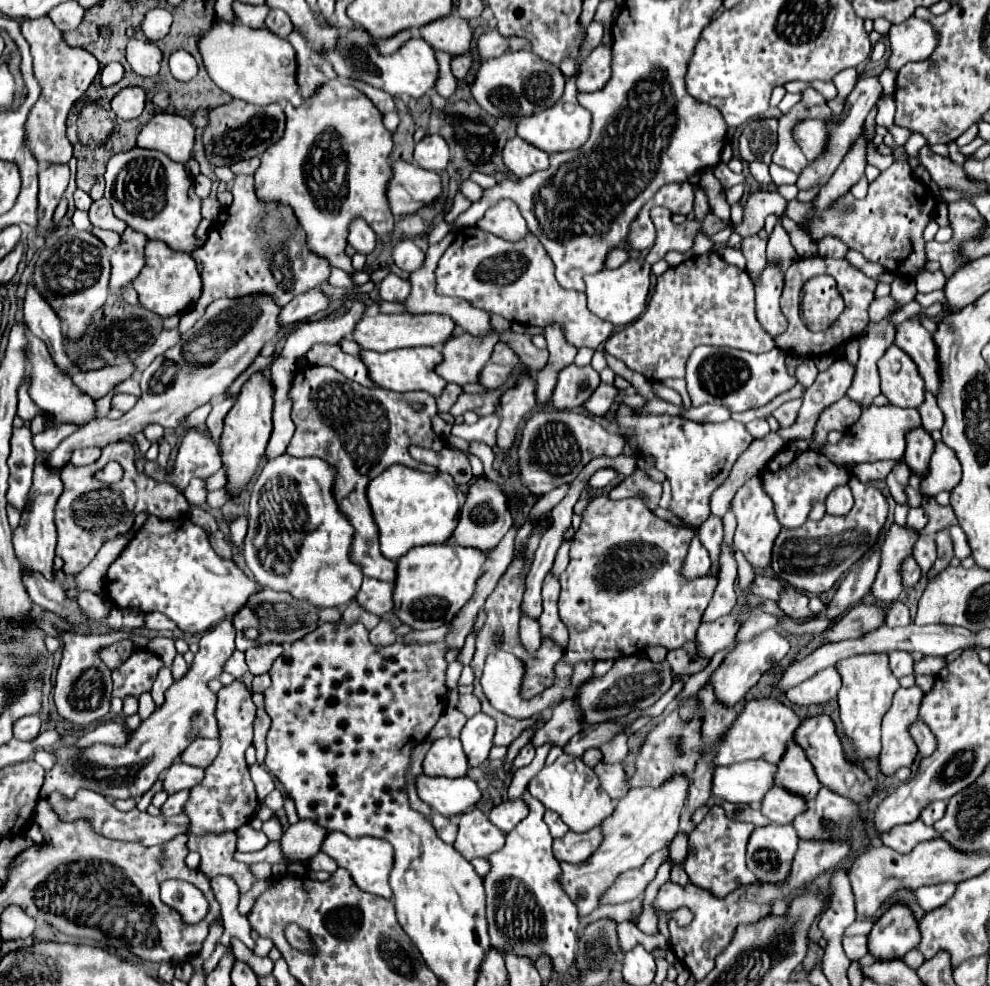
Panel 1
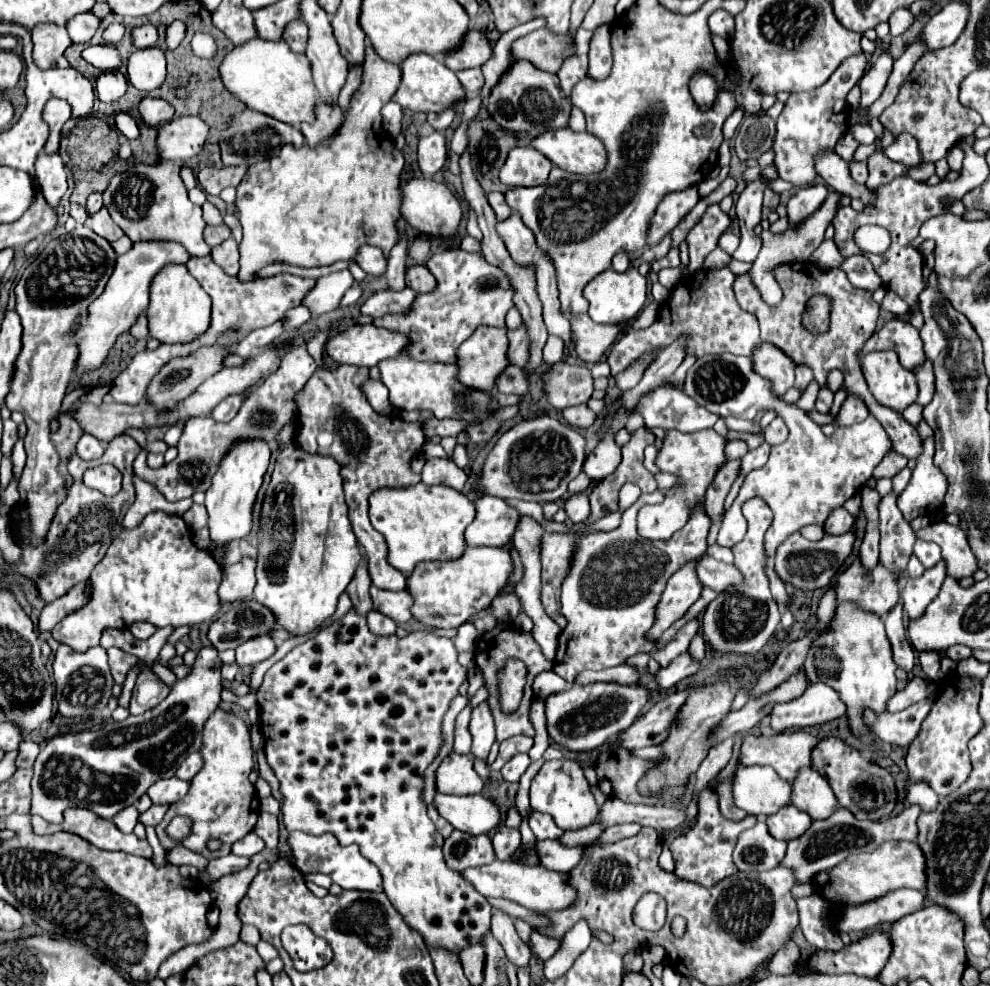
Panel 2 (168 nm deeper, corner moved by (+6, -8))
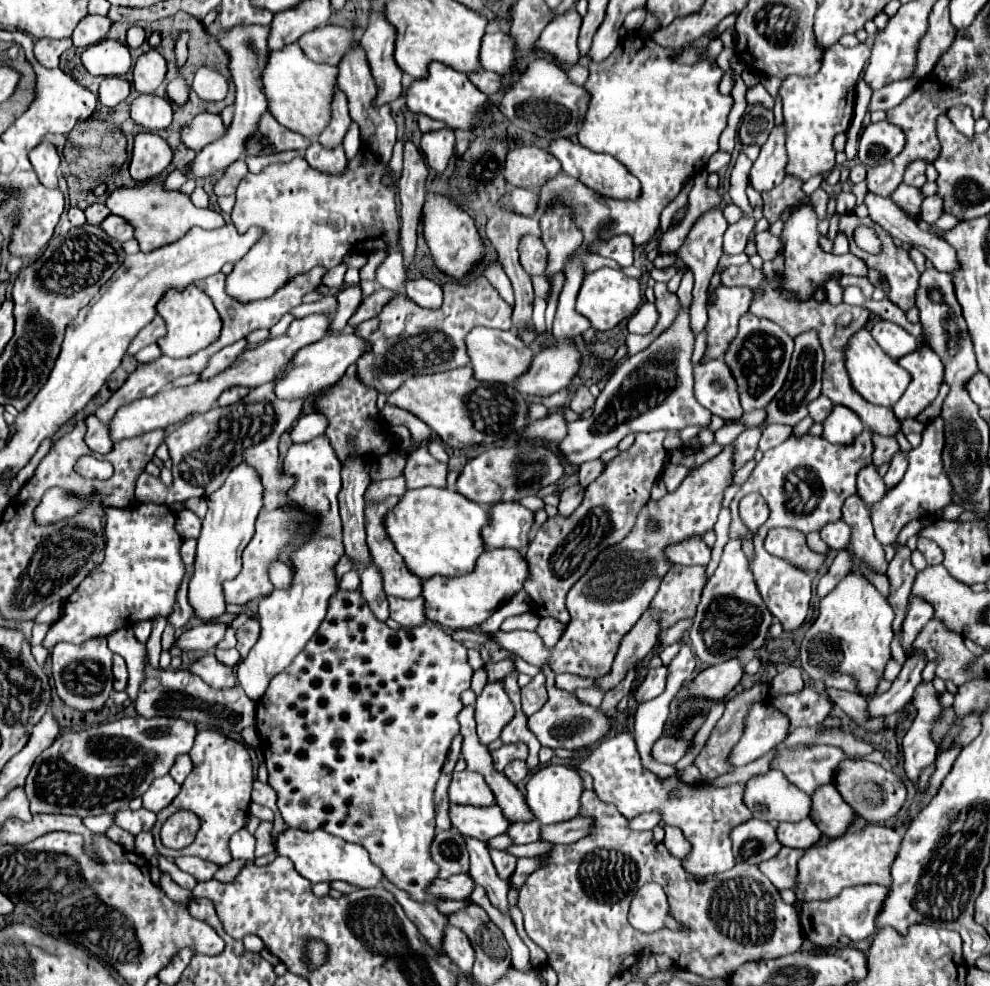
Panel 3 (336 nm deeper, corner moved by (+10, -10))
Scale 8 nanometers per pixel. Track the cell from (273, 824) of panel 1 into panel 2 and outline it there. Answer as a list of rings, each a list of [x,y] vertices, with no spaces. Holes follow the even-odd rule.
[[[262,813],[254,831],[262,837],[262,841],[266,843],[268,849],[274,849],[278,845],[278,819],[276,819],[276,815]]]

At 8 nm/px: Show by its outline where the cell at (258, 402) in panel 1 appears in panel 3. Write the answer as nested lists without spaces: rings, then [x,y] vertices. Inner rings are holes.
[[[240,463],[234,467],[220,489],[208,497],[208,513],[202,521],[202,533],[198,537],[198,553],[194,563],[194,575],[188,585],[188,601],[194,607],[194,615],[204,623],[224,613],[222,581],[240,573],[240,555],[246,543],[254,535],[254,523],[262,509],[264,487],[254,467]]]

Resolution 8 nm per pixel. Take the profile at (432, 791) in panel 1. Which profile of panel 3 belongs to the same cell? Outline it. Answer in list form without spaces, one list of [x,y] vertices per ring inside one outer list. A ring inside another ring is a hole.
[[[496,803],[490,807],[450,805],[450,821],[462,835],[474,837],[484,843],[496,835],[506,833],[510,825]]]

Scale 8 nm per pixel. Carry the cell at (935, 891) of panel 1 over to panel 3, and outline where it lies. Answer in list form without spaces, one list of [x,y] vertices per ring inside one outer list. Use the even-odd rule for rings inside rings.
[[[868,885],[868,887],[852,887],[848,891],[842,891],[836,895],[836,899],[830,901],[796,901],[794,907],[800,917],[800,925],[804,935],[818,947],[832,947],[838,943],[838,939],[844,935],[850,941],[862,941],[876,931],[876,919],[882,911],[882,905],[888,897],[888,887],[880,885]]]

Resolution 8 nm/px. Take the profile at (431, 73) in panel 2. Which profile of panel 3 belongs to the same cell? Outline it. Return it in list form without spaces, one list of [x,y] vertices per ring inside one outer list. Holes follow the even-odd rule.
[[[430,63],[428,75],[412,81],[406,89],[406,107],[412,113],[422,113],[444,121],[450,127],[460,127],[466,131],[476,123],[476,119],[480,125],[486,123],[486,111],[482,111],[482,103],[486,103],[486,95],[480,93],[464,73],[452,71],[452,67],[444,67],[442,63]]]

